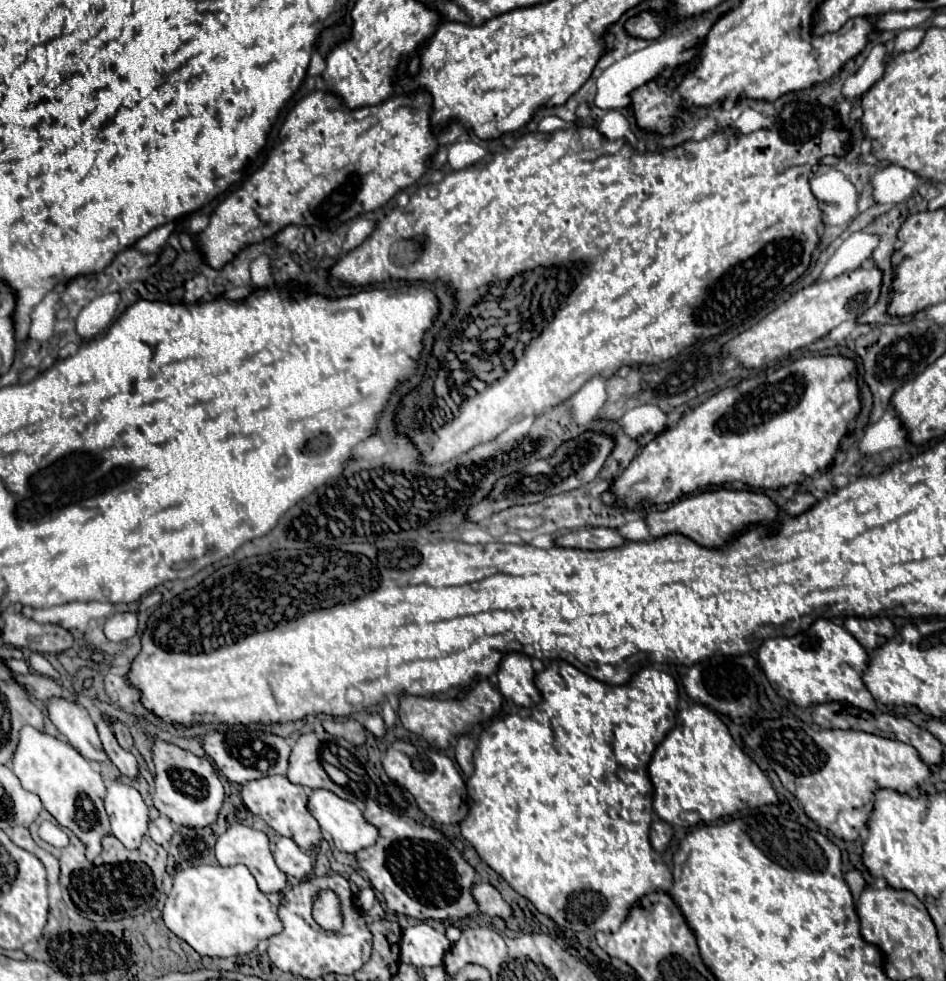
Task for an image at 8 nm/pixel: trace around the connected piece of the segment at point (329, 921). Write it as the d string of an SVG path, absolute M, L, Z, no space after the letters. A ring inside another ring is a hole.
M319 893L319 901L315 901L313 917L323 929L339 929L341 917L339 917L339 899L335 893Z

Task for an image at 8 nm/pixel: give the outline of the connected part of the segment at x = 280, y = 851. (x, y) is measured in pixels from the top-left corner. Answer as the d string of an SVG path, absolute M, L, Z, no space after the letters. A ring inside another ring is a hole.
M279 837L275 847L275 861L281 871L287 875L293 875L297 879L303 879L313 869L311 857L289 837Z

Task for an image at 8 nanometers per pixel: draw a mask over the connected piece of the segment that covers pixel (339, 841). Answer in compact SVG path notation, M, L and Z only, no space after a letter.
M311 789L307 811L317 819L319 827L333 837L337 849L357 853L375 843L377 829L363 821L361 811L327 789Z

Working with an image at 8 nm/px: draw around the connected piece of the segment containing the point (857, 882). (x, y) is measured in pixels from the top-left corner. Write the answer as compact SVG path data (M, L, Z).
M851 870L845 874L845 880L851 890L854 900L857 900L865 886L862 874L858 870Z

